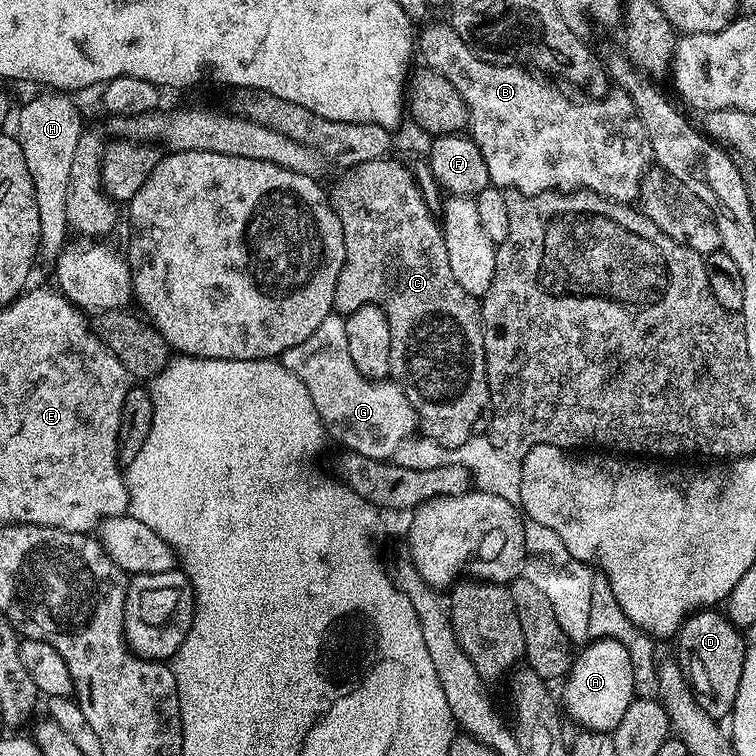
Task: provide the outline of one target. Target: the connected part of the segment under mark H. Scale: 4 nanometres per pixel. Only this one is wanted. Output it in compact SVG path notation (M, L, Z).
M59 90L41 91L41 96L28 100L14 116L14 135L22 146L22 158L26 158L26 170L34 182L34 198L38 202L38 226L40 227L39 255L55 261L61 249L66 246L64 234L69 233L66 218L66 194L70 186L70 165L74 159L74 149L82 131L80 112L71 95Z

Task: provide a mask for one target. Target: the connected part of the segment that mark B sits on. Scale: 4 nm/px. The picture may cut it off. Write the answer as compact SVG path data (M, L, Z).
M425 23L424 29L418 32L418 52L424 55L423 63L427 67L432 68L438 74L442 74L442 78L446 78L446 82L450 82L450 86L454 86L454 90L458 90L458 94L462 94L462 102L466 102L466 110L468 111L467 131L470 133L472 140L478 146L478 150L482 150L482 158L486 158L486 170L488 171L489 181L495 187L501 190L511 190L520 192L524 196L533 196L539 192L575 192L583 189L586 192L593 192L599 196L605 196L608 200L617 200L619 204L626 204L635 201L640 194L640 183L644 177L644 173L648 171L653 163L652 147L648 141L646 134L646 126L642 122L642 118L638 114L638 110L634 106L634 102L627 94L619 90L609 91L607 96L599 98L583 98L584 100L571 100L564 92L559 92L554 85L548 80L539 80L535 71L529 70L527 67L515 64L491 64L483 60L473 48L466 46L466 42L462 42L460 35L452 28L451 23L444 24L428 24Z

